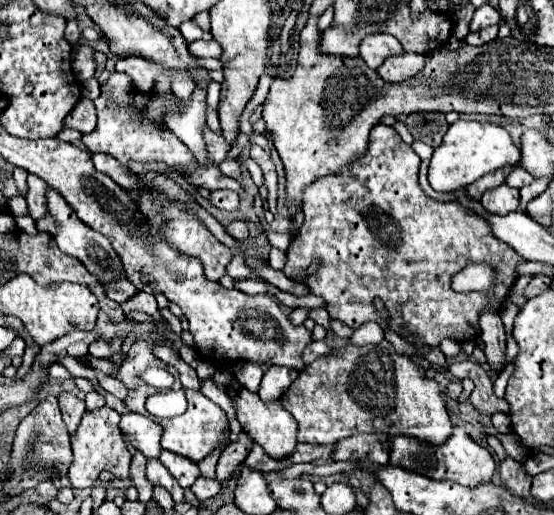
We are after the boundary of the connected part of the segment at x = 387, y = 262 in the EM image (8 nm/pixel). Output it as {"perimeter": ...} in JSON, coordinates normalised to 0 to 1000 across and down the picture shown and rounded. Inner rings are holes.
{"perimeter":[[[682,239],[682,243],[671,250],[671,258],[668,258],[668,282],[664,282],[664,293],[661,293],[661,301],[653,305],[653,313],[643,313],[639,320],[625,320],[625,328],[617,328],[614,340],[581,344],[581,348],[578,348],[578,355],[574,355],[574,359],[578,359],[578,363],[574,363],[574,375],[578,375],[581,394],[570,394],[570,351],[567,351],[567,359],[560,359],[560,367],[552,367],[549,402],[545,402],[545,414],[549,414],[549,441],[545,441],[542,456],[534,456],[534,460],[527,464],[520,487],[516,487],[520,507],[516,507],[513,530],[516,530],[516,538],[531,542],[534,530],[556,522],[567,507],[578,507],[578,518],[574,518],[549,550],[560,557],[560,565],[563,565],[567,573],[574,573],[574,577],[581,577],[581,581],[588,584],[592,608],[596,608],[599,619],[614,619],[614,623],[628,627],[635,639],[650,635],[650,631],[661,627],[661,623],[682,623],[682,627],[690,631],[690,619],[682,616],[682,608],[675,604],[675,592],[671,592],[675,581],[682,577],[682,581],[690,581],[690,584],[697,588],[697,600],[700,600],[700,612],[704,612],[704,635],[708,635],[715,647],[722,647],[722,650],[733,647],[736,658],[747,662],[751,670],[794,670],[794,662],[798,662],[801,654],[819,658],[819,662],[830,662],[830,666],[834,666],[834,662],[848,662],[848,658],[859,658],[859,654],[866,650],[863,612],[866,612],[866,604],[881,592],[881,581],[877,581],[870,569],[856,569],[856,565],[852,565],[852,569],[827,569],[827,565],[819,565],[819,561],[816,561],[816,538],[819,538],[827,526],[834,526],[841,515],[848,515],[848,511],[870,511],[870,507],[877,507],[877,511],[892,515],[895,526],[899,526],[899,553],[895,553],[895,561],[892,561],[892,581],[895,581],[899,588],[906,588],[910,577],[913,577],[913,569],[917,569],[917,561],[921,561],[921,553],[928,550],[931,515],[935,515],[939,507],[946,507],[946,503],[935,499],[935,491],[931,491],[917,472],[906,472],[903,464],[895,464],[895,460],[884,452],[884,437],[881,437],[866,417],[859,417],[859,414],[852,414],[848,406],[834,402],[827,390],[787,390],[787,386],[773,383],[773,379],[762,371],[758,355],[755,355],[755,328],[758,328],[758,305],[747,297],[747,289],[744,289],[740,282],[733,282],[733,278],[722,270],[722,262],[711,254],[711,247],[693,243],[693,239]]]}

